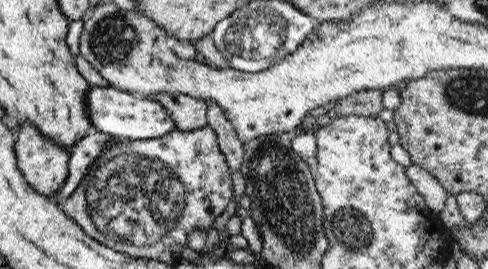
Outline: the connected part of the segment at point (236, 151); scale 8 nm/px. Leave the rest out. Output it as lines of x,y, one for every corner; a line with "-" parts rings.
205,98
206,123
215,131
218,147
223,153
226,165
231,172
240,170
244,148
237,138
235,131
228,120
225,120
221,107

